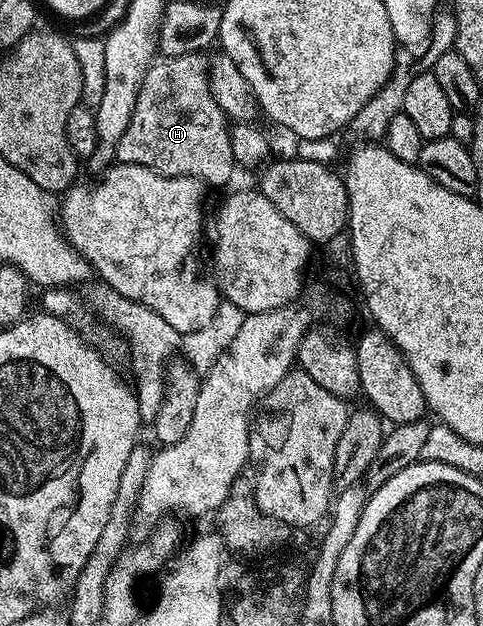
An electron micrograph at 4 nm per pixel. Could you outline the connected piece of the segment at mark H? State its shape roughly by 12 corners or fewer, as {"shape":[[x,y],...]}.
{"shape":[[203,53],[140,83],[115,161],[223,185],[229,119]]}

